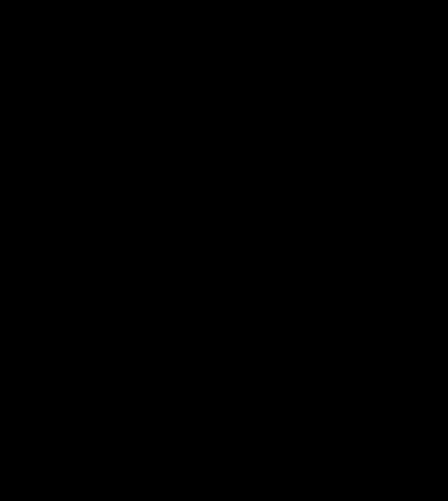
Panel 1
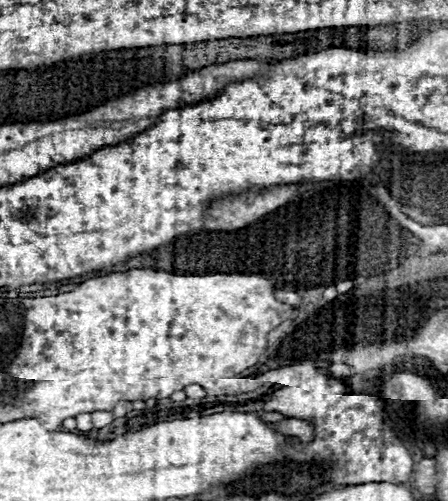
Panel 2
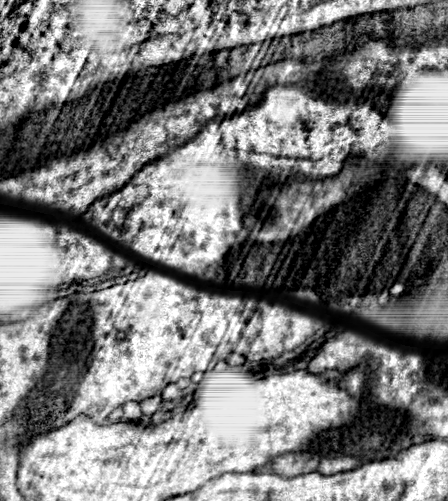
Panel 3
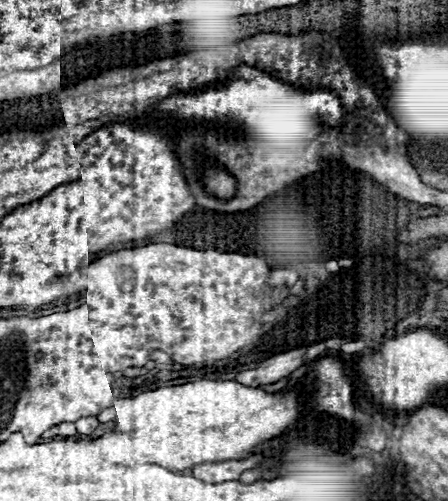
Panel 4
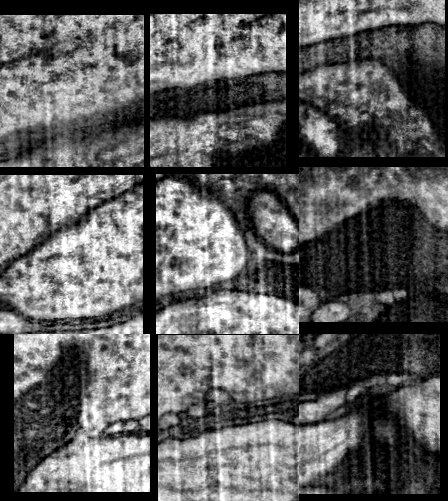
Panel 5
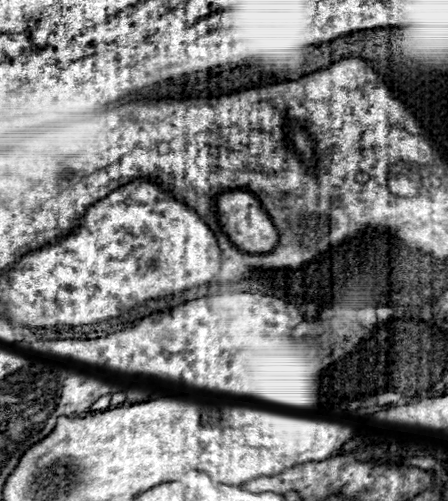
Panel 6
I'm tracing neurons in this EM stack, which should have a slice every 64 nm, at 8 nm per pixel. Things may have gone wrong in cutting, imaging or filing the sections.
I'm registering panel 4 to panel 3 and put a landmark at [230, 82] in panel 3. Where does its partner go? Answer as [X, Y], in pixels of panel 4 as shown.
[194, 51]

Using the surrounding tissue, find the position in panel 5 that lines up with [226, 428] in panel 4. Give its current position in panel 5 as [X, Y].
[289, 469]

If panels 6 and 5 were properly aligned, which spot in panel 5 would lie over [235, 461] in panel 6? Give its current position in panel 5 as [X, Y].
[244, 494]

